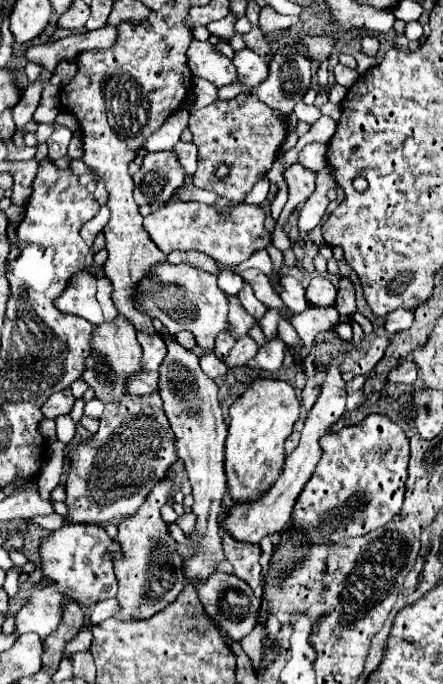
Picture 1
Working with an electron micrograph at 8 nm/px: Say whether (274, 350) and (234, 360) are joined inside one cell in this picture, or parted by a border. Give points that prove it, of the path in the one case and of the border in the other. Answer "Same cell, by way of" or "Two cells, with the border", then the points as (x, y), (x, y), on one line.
Two cells, with the border (247, 367), (248, 362), (250, 362), (250, 360), (252, 360), (252, 358), (254, 358), (256, 354), (258, 354), (258, 350), (260, 350), (260, 347)

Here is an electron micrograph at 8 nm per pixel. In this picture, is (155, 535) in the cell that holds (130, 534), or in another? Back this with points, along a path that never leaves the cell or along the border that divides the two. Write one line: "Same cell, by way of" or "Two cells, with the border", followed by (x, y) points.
Same cell, by way of (143, 534)

